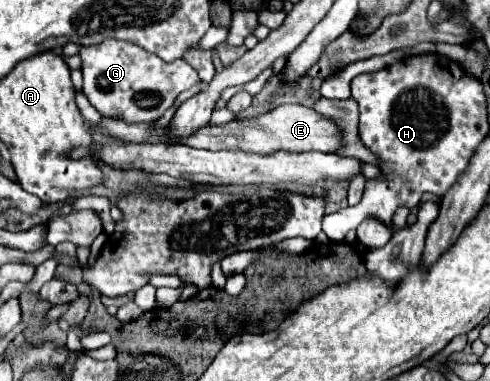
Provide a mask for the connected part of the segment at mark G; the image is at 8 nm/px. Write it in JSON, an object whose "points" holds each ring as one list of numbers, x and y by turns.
{"points":[[104,39,98,45,80,47,84,85,82,91,90,103,108,117,118,117,128,123,156,121,174,103,174,99,192,85,199,84,201,91,208,88,198,73,184,61,162,61,158,55,144,51,136,43]]}

